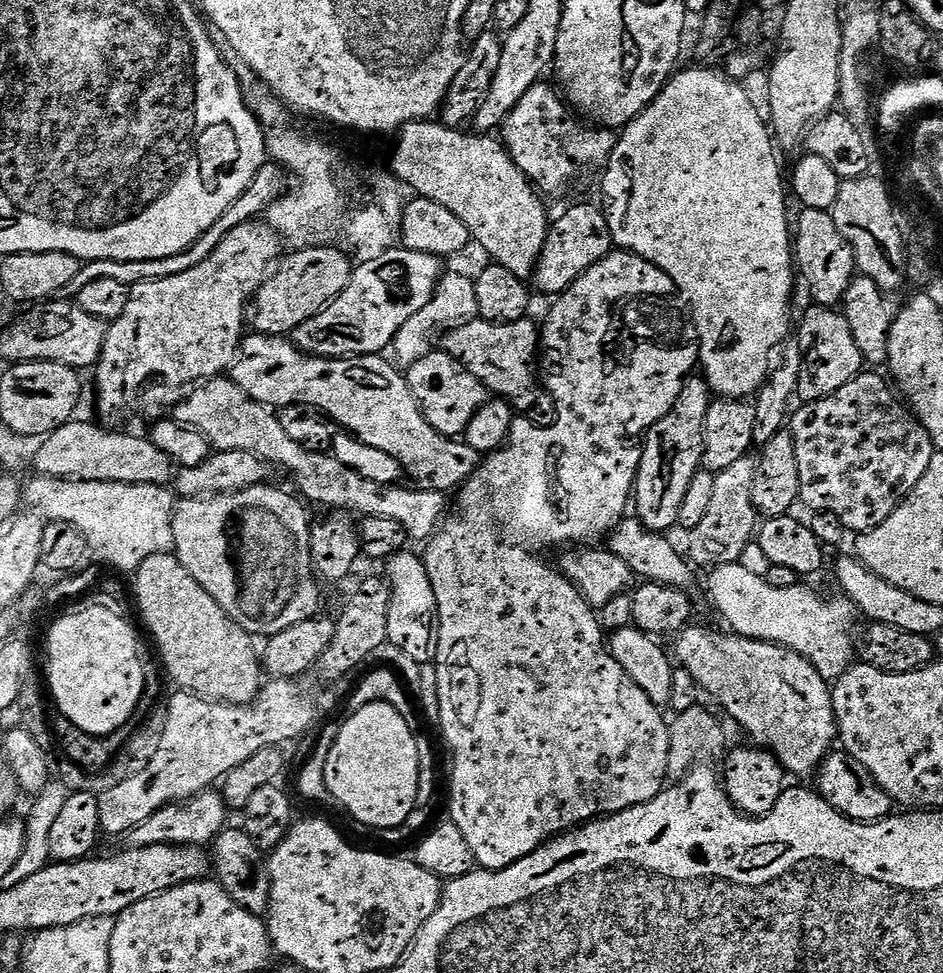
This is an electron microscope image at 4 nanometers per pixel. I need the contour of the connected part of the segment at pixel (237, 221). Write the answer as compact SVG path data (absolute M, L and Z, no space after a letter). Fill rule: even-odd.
M265 162L258 170L258 174L254 174L248 189L228 207L226 214L222 214L222 218L218 218L218 222L214 222L214 226L210 226L210 230L206 230L206 234L202 234L186 250L182 250L178 254L170 254L170 258L87 261L81 267L78 278L71 280L70 286L64 288L63 295L74 298L78 294L78 290L82 290L82 286L86 286L98 278L114 278L114 282L122 282L131 286L147 280L174 278L174 274L183 274L186 270L194 270L194 266L198 266L203 260L210 258L210 254L214 254L214 246L218 246L218 242L222 242L222 238L226 234L230 234L230 230L234 230L234 226L242 226L249 220L257 219L275 200L281 200L284 197L290 188L287 175L289 176L289 173L286 171L285 165L279 162L273 162L273 164Z

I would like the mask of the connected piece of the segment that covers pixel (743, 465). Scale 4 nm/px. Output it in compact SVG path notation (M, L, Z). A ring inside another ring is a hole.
M751 455L738 458L738 462L726 466L726 470L715 473L710 507L702 522L687 533L686 556L697 569L711 570L723 564L737 563L746 546L753 543L758 531L758 513L750 498L755 473L756 460Z

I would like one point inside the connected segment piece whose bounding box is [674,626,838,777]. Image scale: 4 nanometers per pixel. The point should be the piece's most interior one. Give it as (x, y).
(778, 696)

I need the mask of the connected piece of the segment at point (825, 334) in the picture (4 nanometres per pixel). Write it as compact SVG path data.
M812 306L812 309L801 320L799 317L798 332L799 328L800 337L798 337L798 343L800 352L804 356L802 374L798 378L798 396L801 401L807 402L826 398L830 394L834 394L834 390L842 390L842 386L846 386L846 382L850 382L853 378L860 375L865 367L862 350L858 350L858 346L854 342L854 334L850 331L850 322L846 322L843 311L836 308Z

